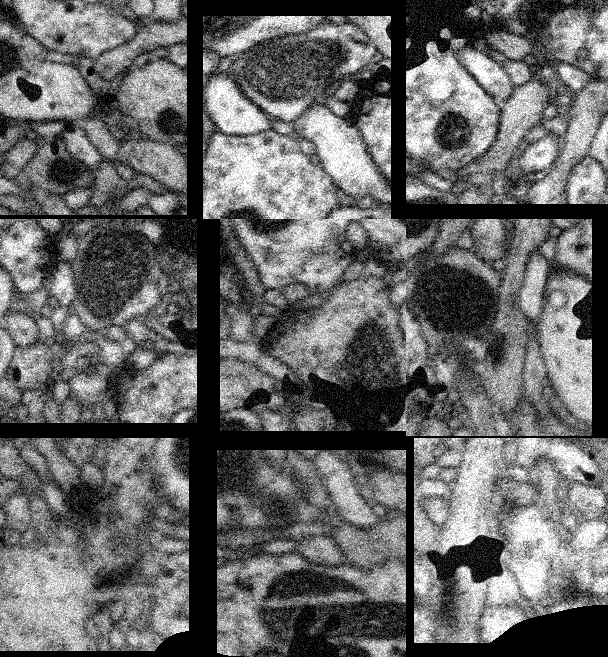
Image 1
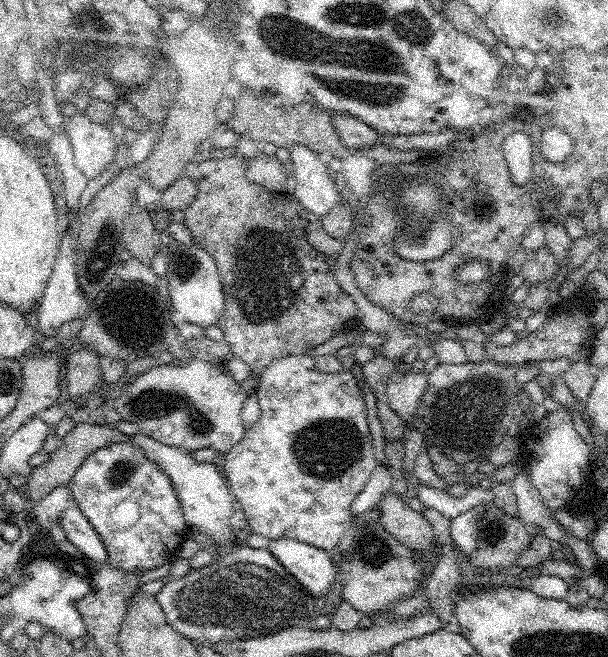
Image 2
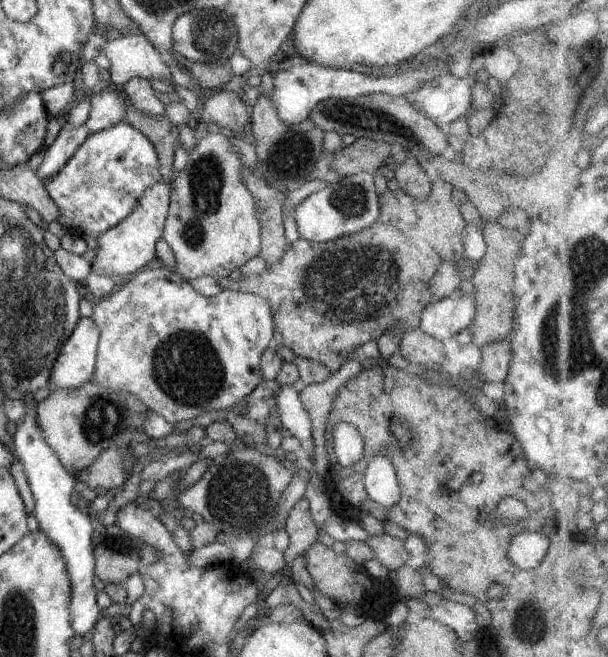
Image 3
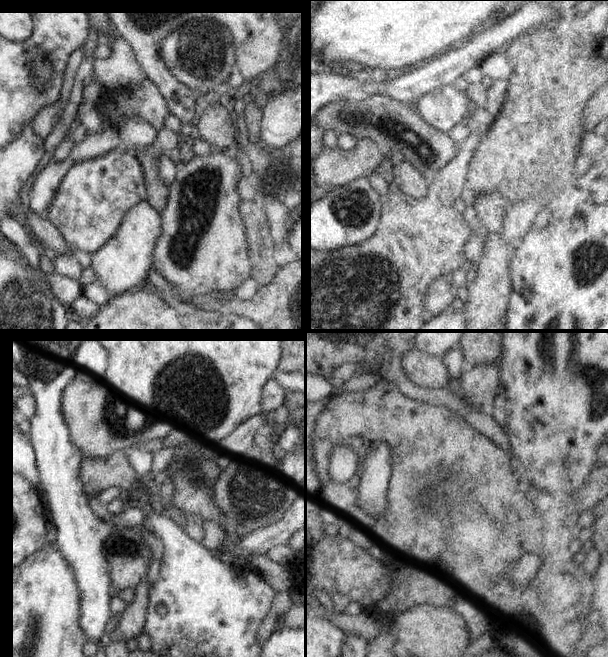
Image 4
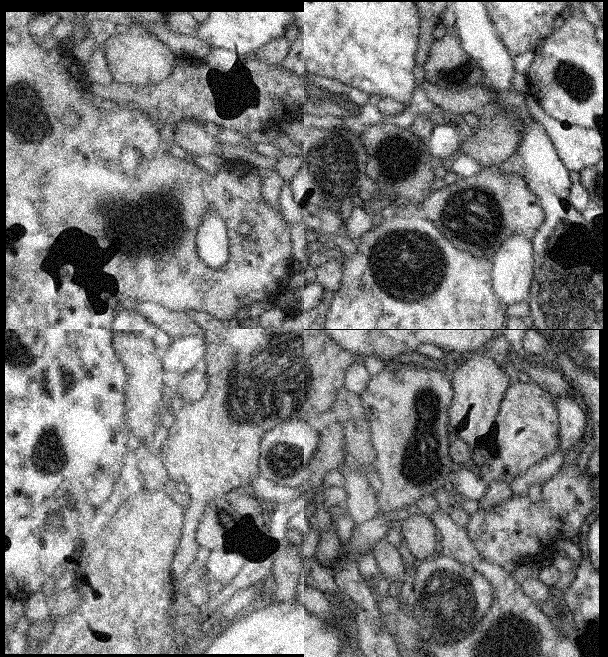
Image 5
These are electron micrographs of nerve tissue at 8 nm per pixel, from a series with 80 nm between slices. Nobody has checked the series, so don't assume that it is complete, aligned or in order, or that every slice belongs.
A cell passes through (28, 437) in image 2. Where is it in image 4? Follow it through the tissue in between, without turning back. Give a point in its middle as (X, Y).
(120, 71)

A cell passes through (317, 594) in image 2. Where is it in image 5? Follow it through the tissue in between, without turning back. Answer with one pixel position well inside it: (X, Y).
(512, 273)

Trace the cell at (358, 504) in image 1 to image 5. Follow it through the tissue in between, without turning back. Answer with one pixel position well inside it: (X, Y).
(185, 354)

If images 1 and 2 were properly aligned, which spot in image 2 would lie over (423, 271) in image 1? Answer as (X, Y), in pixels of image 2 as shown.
(159, 354)

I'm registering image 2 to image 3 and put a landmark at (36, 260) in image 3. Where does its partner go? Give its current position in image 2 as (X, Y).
(197, 583)

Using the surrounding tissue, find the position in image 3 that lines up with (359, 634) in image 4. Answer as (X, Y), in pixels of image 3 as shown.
(349, 641)

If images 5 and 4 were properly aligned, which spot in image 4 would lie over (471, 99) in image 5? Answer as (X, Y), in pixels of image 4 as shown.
(106, 521)

